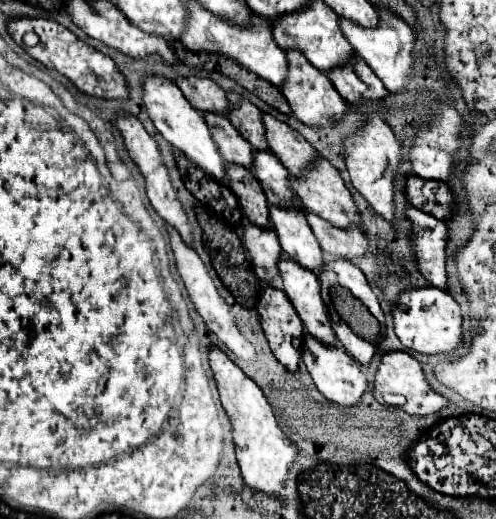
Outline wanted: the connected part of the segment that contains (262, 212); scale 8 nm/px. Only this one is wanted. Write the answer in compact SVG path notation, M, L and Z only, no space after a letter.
M233 163L225 165L225 173L231 183L231 191L235 193L239 207L243 209L243 215L251 223L267 227L269 225L267 199L261 185L257 185L257 179L253 177L253 173L247 167L239 167L239 165L233 167Z

